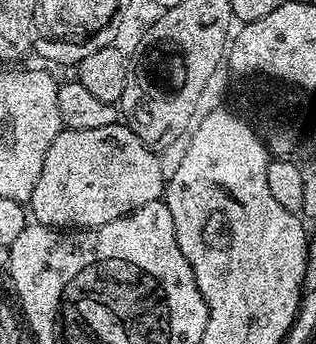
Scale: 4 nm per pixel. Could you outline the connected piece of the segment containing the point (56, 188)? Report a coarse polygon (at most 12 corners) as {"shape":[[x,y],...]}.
{"shape":[[121,122],[62,127],[27,205],[62,230],[162,199],[161,156]]}

